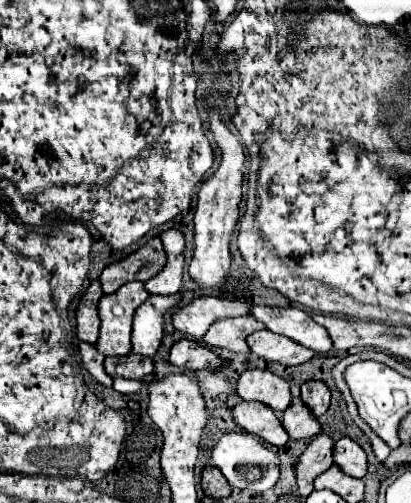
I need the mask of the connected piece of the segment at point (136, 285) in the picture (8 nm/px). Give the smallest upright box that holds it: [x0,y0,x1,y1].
[96,282,150,356]

